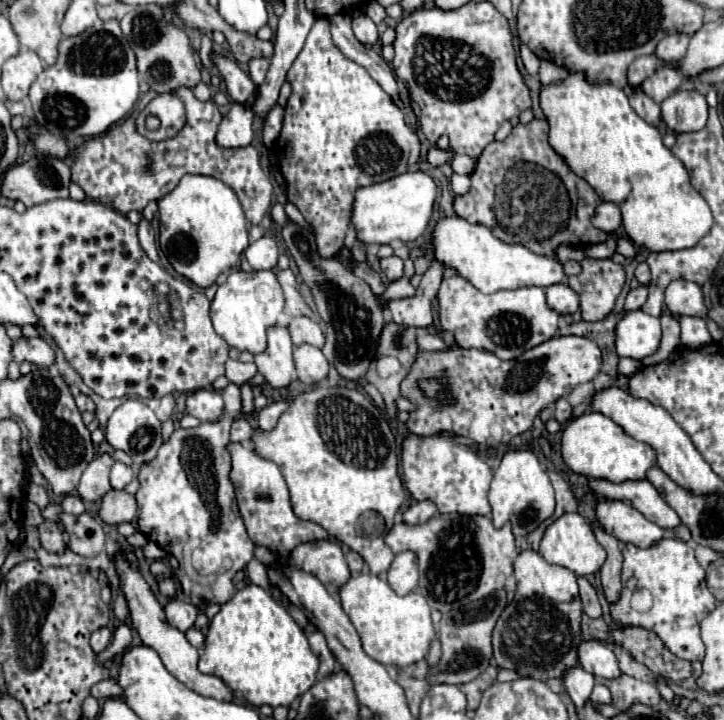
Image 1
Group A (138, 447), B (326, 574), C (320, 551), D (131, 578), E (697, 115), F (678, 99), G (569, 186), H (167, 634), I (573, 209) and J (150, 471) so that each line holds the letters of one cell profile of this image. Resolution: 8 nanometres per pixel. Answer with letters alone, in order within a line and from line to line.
A
B C
D H
E F
G I
J

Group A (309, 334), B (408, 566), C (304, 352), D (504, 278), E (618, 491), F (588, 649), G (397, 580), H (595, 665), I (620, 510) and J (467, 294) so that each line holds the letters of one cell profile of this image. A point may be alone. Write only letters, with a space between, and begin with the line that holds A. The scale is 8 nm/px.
A
B G
C
D
E
F H
I
J

